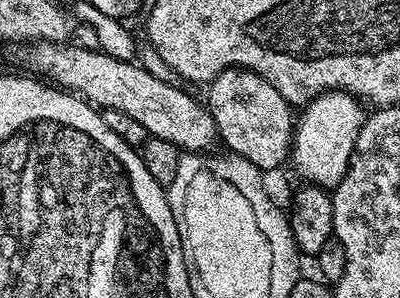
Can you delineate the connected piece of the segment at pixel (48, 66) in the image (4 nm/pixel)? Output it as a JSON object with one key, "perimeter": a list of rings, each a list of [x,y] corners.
{"perimeter":[[[36,40],[24,43],[20,48],[23,49],[20,50],[19,56],[23,59],[24,66],[28,68],[24,68],[28,73],[38,74],[50,81],[52,85],[72,94],[78,94],[96,109],[108,108],[109,110],[121,110],[121,114],[129,114],[129,118],[133,118],[136,122],[141,122],[141,126],[145,126],[148,136],[165,138],[165,142],[173,142],[173,146],[177,146],[184,153],[197,152],[203,154],[208,151],[206,148],[211,148],[214,144],[217,144],[215,123],[206,103],[199,101],[198,104],[193,97],[182,92],[175,85],[175,82],[162,80],[153,74],[149,74],[149,70],[145,70],[142,63],[118,60],[104,52],[94,52],[88,48],[78,47],[71,42],[50,44]]]}

